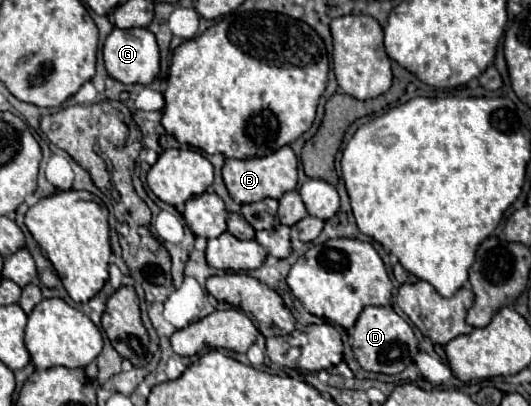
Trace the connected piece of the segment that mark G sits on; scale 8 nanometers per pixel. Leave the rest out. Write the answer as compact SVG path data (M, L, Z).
M113 29L111 35L105 39L103 45L103 61L107 73L129 85L129 83L141 83L149 85L159 75L159 47L155 41L155 35L149 29Z

